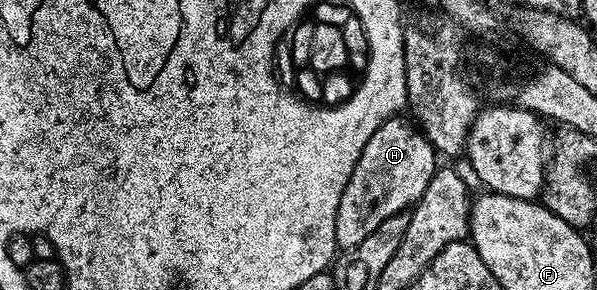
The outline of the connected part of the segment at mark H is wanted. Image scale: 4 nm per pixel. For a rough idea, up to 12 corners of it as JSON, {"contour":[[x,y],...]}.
{"contour":[[411,120],[370,135],[338,203],[353,249],[415,205],[438,168]]}

